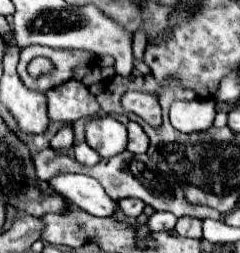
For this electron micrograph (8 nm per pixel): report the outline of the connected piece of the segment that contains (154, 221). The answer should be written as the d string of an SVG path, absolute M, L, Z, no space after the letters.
M155 212L151 218L149 218L149 228L153 232L161 232L161 230L173 230L175 224L177 224L177 218L171 214L171 212Z

